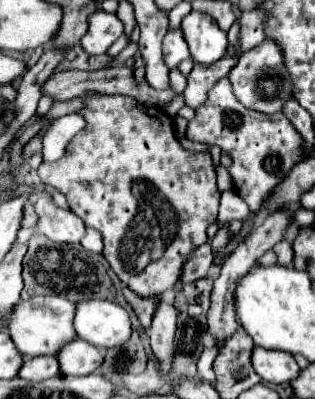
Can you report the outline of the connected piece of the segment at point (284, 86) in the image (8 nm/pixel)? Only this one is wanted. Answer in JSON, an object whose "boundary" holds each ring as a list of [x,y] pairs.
{"boundary":[[[265,40],[263,44],[247,50],[235,68],[229,72],[229,80],[233,84],[235,96],[241,100],[243,106],[249,110],[259,110],[263,114],[275,114],[281,112],[285,106],[285,100],[293,98],[293,80],[287,72],[283,52],[275,40]]]}

